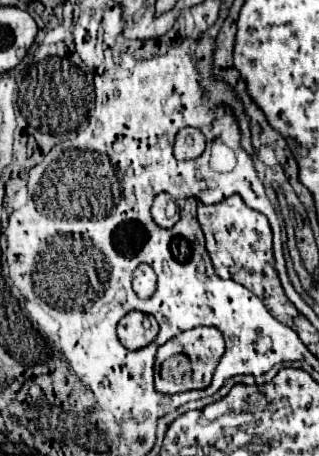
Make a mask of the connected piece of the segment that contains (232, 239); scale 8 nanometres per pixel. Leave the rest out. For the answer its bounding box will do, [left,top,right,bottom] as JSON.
[197,195,299,325]

